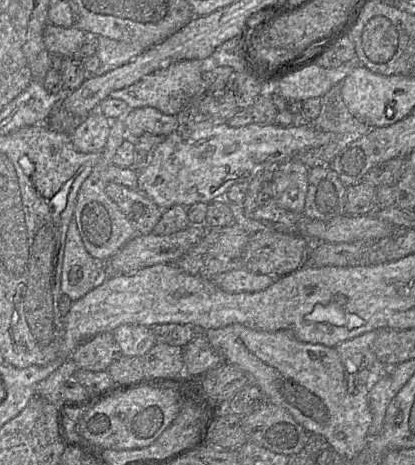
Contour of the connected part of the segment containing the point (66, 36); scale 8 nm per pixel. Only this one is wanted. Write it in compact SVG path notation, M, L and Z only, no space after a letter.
M48 24L43 31L43 40L50 54L71 57L87 40L88 35L81 29L72 26L64 28Z

